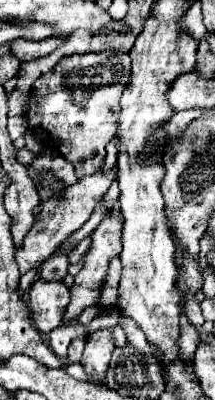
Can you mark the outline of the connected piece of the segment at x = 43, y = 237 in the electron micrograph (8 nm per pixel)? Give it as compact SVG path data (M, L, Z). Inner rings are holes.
M112 169L108 173L98 171L96 175L82 179L82 193L80 193L80 181L78 181L78 183L64 189L64 201L60 201L60 203L56 201L54 207L52 207L52 199L44 201L40 221L36 221L34 227L30 229L30 233L24 239L24 245L20 249L16 249L16 261L18 261L20 273L26 273L32 267L40 265L44 259L48 259L60 247L60 243L64 243L76 229L80 229L88 221L98 199L104 197L104 193L108 191L108 187L114 179L116 179L116 169ZM92 185L94 185L94 189L92 189Z

